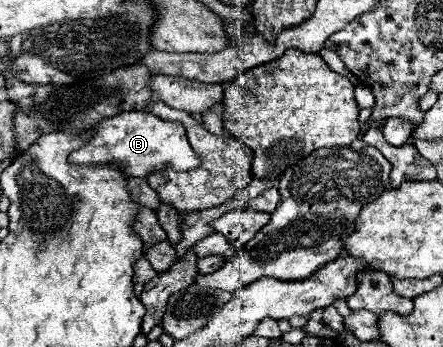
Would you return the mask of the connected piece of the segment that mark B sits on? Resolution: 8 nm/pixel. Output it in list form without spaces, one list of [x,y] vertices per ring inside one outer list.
[[[131,111],[111,119],[103,119],[95,129],[95,137],[81,149],[73,151],[69,155],[69,161],[77,165],[119,163],[123,171],[133,177],[147,177],[151,171],[157,171],[167,163],[177,171],[195,169],[201,165],[197,153],[191,149],[187,141],[183,125],[165,121],[149,111]]]

